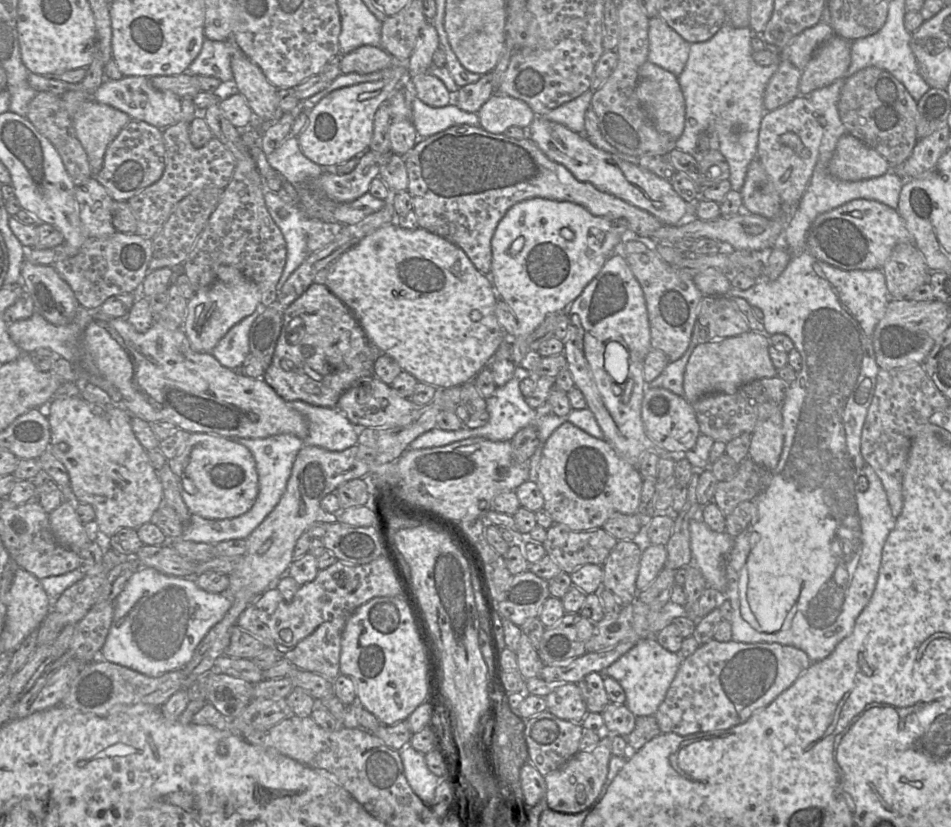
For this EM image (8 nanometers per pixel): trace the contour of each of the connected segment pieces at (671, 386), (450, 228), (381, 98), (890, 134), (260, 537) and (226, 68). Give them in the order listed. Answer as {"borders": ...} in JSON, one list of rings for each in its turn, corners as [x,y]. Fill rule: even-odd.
{"borders":[[[[696,321],[689,346],[684,355],[676,361],[669,362],[663,372],[647,384],[648,388],[665,388],[678,396],[684,397],[683,380],[686,364],[694,348],[698,345],[698,332],[700,329],[701,325]]],[[[468,124],[454,125],[428,138],[419,140],[412,148],[412,150],[406,156],[404,156],[404,161],[408,174],[407,191],[409,192],[409,195],[412,199],[413,211],[417,216],[419,226],[423,229],[428,230],[431,233],[435,233],[445,238],[449,242],[461,248],[468,256],[470,261],[473,263],[475,268],[484,275],[491,273],[491,264],[492,264],[491,240],[499,221],[502,219],[502,217],[505,215],[505,213],[510,207],[523,200],[531,198],[544,198],[554,201],[568,201],[584,207],[592,215],[597,217],[603,217],[607,219],[625,219],[629,224],[629,235],[631,235],[632,237],[649,237],[655,231],[657,231],[659,228],[663,226],[663,224],[650,213],[641,210],[640,208],[633,206],[625,202],[624,200],[617,198],[609,193],[602,192],[597,188],[595,188],[590,183],[578,181],[571,174],[571,172],[567,170],[563,165],[549,159],[540,150],[540,148],[528,137],[528,135],[526,135],[525,138],[518,140],[507,137],[503,134],[493,134],[487,132],[480,126],[473,126]]],[[[394,59],[394,65],[389,68],[391,76],[339,88],[322,98],[308,112],[308,123],[297,137],[300,149],[308,159],[324,169],[334,169],[369,149],[377,109],[386,103],[394,90],[401,89],[406,81],[407,63],[398,63]]],[[[866,67],[846,79],[837,107],[847,133],[873,148],[891,166],[901,166],[917,143],[917,103],[891,73]]],[[[361,444],[344,451],[329,451],[316,446],[305,446],[297,454],[285,492],[278,504],[263,522],[246,538],[247,550],[235,570],[228,574],[229,587],[226,593],[232,599],[242,588],[249,588],[261,595],[276,586],[278,580],[287,576],[293,562],[293,551],[299,537],[314,523],[338,522],[337,513],[324,511],[321,500],[334,492],[343,483],[366,478],[376,471],[376,450]]],[[[206,38],[202,50],[186,69],[185,74],[215,77],[224,85],[235,87],[231,58],[236,48],[238,47],[233,40],[214,41]]]]}

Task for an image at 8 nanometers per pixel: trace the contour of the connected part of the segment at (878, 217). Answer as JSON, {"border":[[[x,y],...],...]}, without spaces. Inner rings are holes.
{"border":[[[854,199],[819,215],[807,235],[808,251],[842,270],[882,270],[893,249],[902,243],[912,243],[912,239],[897,209],[865,199]]]}

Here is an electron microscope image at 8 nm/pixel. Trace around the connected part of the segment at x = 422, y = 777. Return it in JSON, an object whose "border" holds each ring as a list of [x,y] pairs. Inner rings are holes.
{"border":[[[407,745],[397,751],[400,753],[404,773],[410,787],[430,807],[436,788],[445,778],[440,778],[433,774],[426,765],[424,756],[426,754],[421,754],[411,745]]]}

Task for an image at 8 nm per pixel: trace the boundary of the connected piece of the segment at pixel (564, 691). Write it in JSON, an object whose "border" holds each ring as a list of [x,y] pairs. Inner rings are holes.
{"border":[[[560,683],[553,685],[545,698],[547,711],[558,718],[581,723],[588,713],[577,683]]]}

